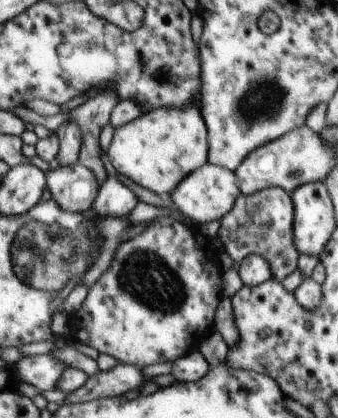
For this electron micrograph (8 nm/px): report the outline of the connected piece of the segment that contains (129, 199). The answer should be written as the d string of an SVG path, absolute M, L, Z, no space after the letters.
M109 176L102 185L95 208L101 217L129 217L139 207L139 196L117 177Z

